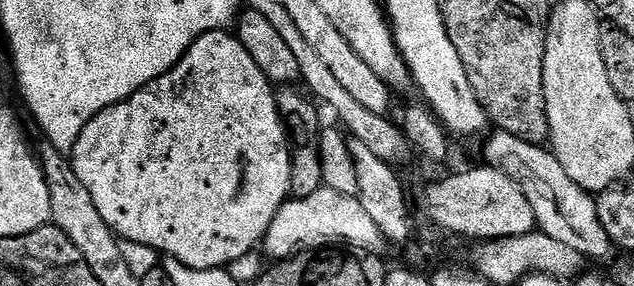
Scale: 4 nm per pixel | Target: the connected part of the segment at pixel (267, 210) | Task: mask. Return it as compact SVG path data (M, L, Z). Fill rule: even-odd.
M221 29L201 35L168 73L141 87L141 91L137 91L129 99L95 116L85 127L85 131L81 131L73 151L69 154L69 160L73 171L77 171L77 179L81 179L81 187L86 187L89 195L93 195L93 203L97 203L97 211L101 211L101 219L109 223L116 237L124 242L132 241L135 245L144 245L147 249L156 249L159 255L172 257L185 263L185 267L194 269L222 269L241 260L254 245L258 246L266 237L269 223L273 223L277 211L288 201L291 191L291 143L287 128L279 117L275 89L261 71L261 67L253 63L253 55L245 51L238 36L234 32Z

